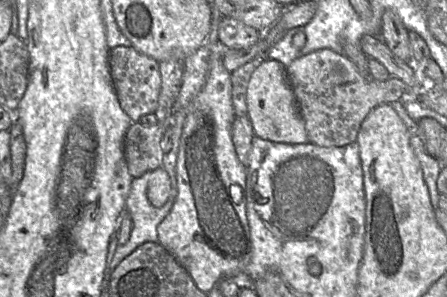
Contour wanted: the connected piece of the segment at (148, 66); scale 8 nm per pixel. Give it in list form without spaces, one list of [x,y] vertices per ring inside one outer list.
[[[117,46],[109,51],[109,67],[121,108],[133,122],[146,114],[155,113],[161,88],[159,62],[132,46]]]

